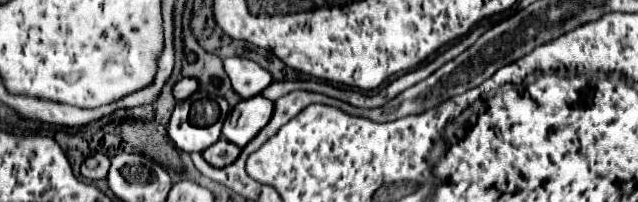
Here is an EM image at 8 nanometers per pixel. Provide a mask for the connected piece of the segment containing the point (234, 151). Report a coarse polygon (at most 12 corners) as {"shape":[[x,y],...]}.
{"shape":[[220,138],[202,152],[214,168],[224,168],[240,156],[240,148]]}

